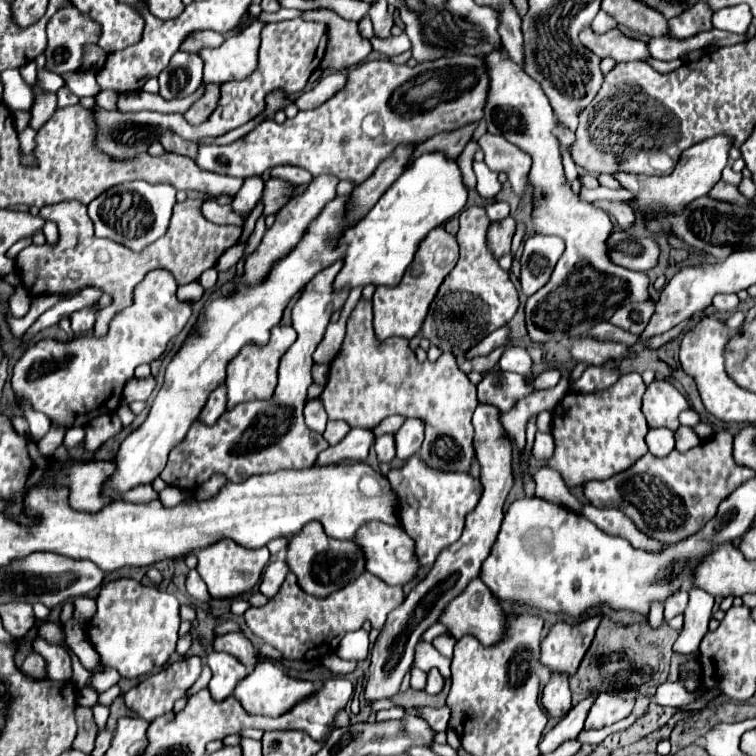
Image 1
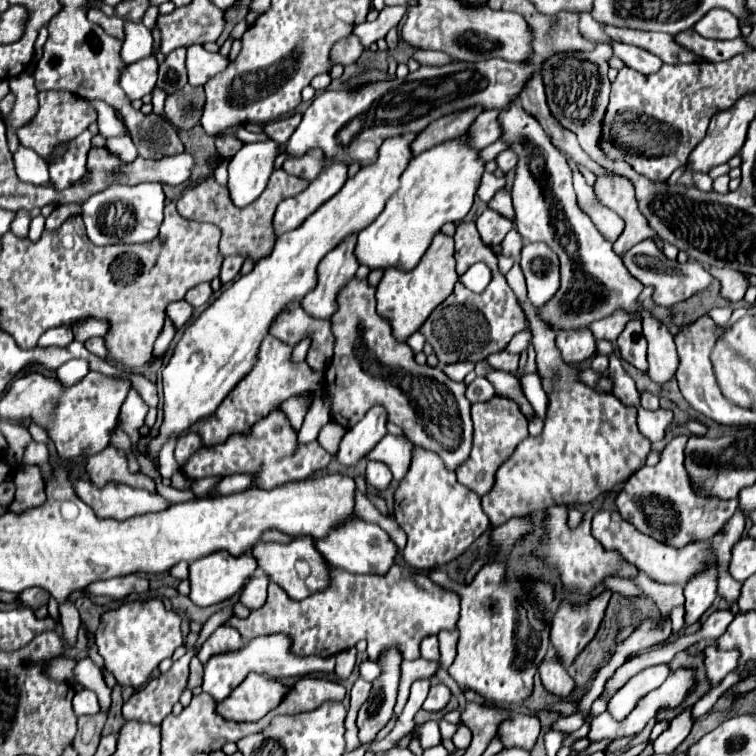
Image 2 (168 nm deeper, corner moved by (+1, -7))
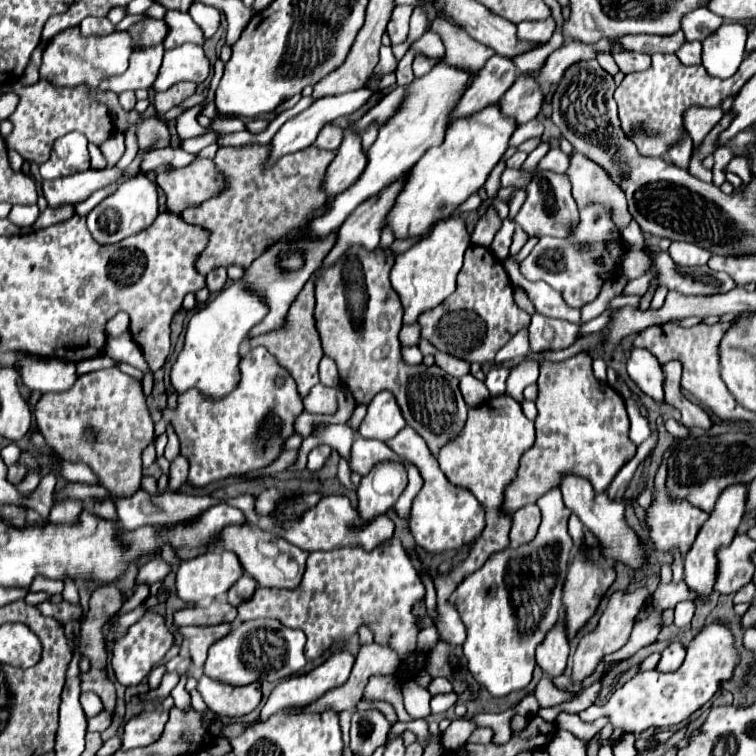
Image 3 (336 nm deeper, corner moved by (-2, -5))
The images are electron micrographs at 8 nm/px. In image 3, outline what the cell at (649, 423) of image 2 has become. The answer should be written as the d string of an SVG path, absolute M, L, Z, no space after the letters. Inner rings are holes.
M629 398L625 400L627 404L627 412L629 412L629 420L631 420L631 430L629 430L629 438L635 446L641 446L649 436L651 436L651 430L649 430L649 424L647 420L641 416L639 412L639 406Z

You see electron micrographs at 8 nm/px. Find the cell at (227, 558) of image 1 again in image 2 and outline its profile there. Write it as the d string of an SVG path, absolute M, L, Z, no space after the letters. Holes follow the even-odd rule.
M218 550L218 552L212 552L210 556L194 560L190 564L190 576L188 576L190 588L192 588L190 598L198 606L212 606L212 604L224 602L242 590L242 586L254 574L256 568L258 568L258 560L254 560L252 554L232 556L226 550Z

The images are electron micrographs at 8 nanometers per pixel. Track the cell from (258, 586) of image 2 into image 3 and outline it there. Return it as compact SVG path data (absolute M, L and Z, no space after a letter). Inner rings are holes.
M245 574L245 576L241 576L241 578L231 586L231 590L227 592L227 602L229 602L231 606L241 606L241 602L247 602L247 600L251 598L251 594L253 594L255 588L257 588L257 584L253 582L253 578L249 578L249 576Z

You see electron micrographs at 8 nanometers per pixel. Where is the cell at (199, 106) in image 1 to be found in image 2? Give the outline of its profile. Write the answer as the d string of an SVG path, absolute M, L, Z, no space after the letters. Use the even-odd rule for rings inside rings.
M184 86L178 94L166 98L166 116L178 130L192 130L202 116L202 108L206 104L204 88Z

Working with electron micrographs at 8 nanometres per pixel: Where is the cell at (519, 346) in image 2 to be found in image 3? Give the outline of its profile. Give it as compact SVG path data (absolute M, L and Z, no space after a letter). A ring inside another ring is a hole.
M535 312L531 316L531 324L529 324L531 352L567 348L575 342L577 330L579 330L579 326L573 324L573 322L547 318L547 316Z

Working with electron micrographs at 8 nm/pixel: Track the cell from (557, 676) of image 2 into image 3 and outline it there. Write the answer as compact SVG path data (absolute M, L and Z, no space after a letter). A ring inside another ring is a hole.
M559 620L537 646L537 664L551 676L563 674L569 656L569 638L565 622Z

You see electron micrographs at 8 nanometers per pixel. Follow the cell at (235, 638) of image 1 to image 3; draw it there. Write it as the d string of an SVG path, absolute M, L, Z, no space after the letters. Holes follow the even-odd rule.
M217 624L217 626L181 626L179 634L189 640L189 656L193 662L195 672L199 672L207 658L207 648L217 642L217 638L225 636L229 632L229 624Z

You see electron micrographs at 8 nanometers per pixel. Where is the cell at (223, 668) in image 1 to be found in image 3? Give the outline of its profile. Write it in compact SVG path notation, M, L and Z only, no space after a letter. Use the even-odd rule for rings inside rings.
M277 620L233 622L231 632L209 648L205 674L233 686L263 682L263 680L279 682L283 678L297 674L305 666L307 658L303 654L303 646L305 646L305 634L301 630L287 628ZM245 654L247 654L247 664L243 660Z

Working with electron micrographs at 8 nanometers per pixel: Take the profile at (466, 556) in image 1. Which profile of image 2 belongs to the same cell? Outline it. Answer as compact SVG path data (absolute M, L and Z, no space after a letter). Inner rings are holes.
M390 646L382 650L378 656L380 676L372 682L372 690L368 700L358 710L358 736L360 742L368 742L376 736L378 730L386 726L394 712L396 696L398 696L398 684L400 684L400 664L402 664L402 652L396 646Z

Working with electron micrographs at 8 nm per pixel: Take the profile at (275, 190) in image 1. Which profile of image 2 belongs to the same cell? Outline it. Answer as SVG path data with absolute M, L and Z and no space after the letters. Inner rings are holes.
M274 170L270 176L270 182L266 186L266 192L262 192L262 196L258 200L254 200L250 206L246 208L236 208L230 200L228 188L218 186L214 176L206 178L202 184L198 184L196 188L184 192L184 196L178 200L178 212L188 218L188 220L196 220L196 222L210 222L214 226L218 226L222 230L222 240L220 240L220 252L222 256L252 256L254 260L266 256L266 252L270 252L270 248L276 242L274 230L272 230L272 218L276 212L276 206L286 200L296 196L298 192L306 190L308 182L296 176L290 176L282 170Z

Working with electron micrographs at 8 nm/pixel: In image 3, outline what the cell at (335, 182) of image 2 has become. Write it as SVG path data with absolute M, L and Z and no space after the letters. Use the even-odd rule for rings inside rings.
M347 132L339 146L335 162L327 170L325 178L327 196L337 196L349 186L353 186L357 178L363 174L365 166L367 166L367 154L363 152L361 136L357 132L355 134Z

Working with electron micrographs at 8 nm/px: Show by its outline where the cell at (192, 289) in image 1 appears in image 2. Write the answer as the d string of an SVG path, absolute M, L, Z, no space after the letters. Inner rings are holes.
M176 300L176 302L172 302L172 304L166 308L166 314L170 316L170 320L174 320L174 326L176 326L176 328L184 326L184 324L190 320L192 312L194 312L194 308L192 308L186 300Z

